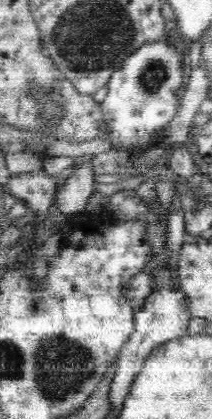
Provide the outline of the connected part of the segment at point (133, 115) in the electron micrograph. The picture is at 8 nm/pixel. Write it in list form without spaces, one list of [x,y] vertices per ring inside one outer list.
[[[166,38],[150,39],[132,51],[107,82],[106,96],[100,103],[103,121],[112,130],[108,140],[112,144],[124,144],[122,148],[132,154],[138,154],[138,146],[132,144],[148,148],[146,140],[156,130],[166,128],[180,110],[181,104],[174,90],[184,84],[182,72],[182,54]]]

